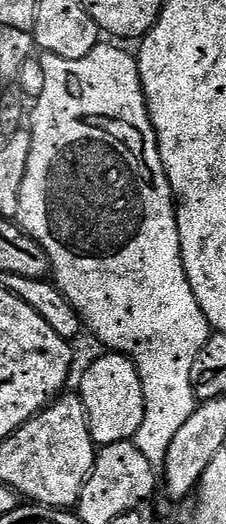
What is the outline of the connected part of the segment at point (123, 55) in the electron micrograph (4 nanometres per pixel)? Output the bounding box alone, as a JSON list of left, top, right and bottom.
[16,42,210,470]

